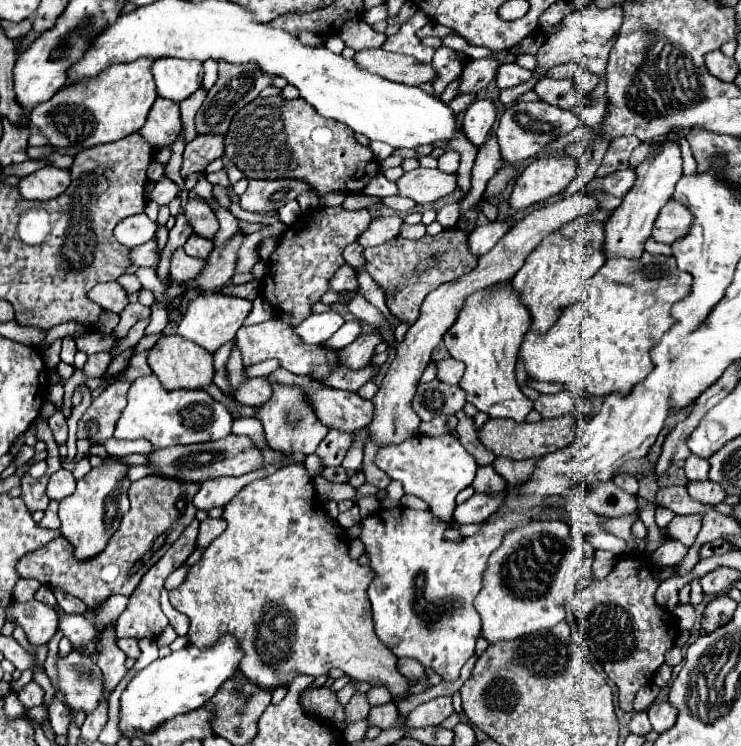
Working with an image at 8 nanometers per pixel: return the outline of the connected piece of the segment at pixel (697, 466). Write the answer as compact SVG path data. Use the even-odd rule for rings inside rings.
M691 455L685 461L685 475L689 481L705 481L707 479L707 471L709 471L709 461Z

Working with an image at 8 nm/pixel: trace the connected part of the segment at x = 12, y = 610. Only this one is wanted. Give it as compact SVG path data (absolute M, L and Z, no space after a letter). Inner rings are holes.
M13 601L9 609L5 609L5 621L11 621L15 625L21 625L27 633L27 641L31 645L47 645L55 631L57 631L57 613L49 605L43 605L39 601L27 601L19 603Z

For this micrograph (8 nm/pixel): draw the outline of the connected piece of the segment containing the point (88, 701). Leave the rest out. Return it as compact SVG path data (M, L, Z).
M71 651L67 657L57 659L59 687L65 693L67 705L75 711L93 711L103 695L101 669L95 661Z

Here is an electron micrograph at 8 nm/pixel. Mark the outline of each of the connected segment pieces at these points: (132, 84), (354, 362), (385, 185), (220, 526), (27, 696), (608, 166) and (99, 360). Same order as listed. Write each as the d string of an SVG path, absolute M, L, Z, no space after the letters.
M137 59L133 63L111 65L97 79L83 85L63 87L49 101L37 105L29 119L31 123L49 137L55 147L95 147L99 143L119 141L135 131L139 131L147 119L147 113L157 99L155 81L151 75L151 65L155 59Z
M373 331L367 335L359 335L351 345L341 349L338 353L337 363L350 369L359 370L366 367L373 357L373 349L383 341L381 331Z
M383 173L377 175L377 179L371 179L369 185L363 189L365 195L377 195L377 197L389 197L389 195L397 195L397 185L387 181L383 177Z
M205 519L199 527L199 535L197 535L197 549L205 549L209 547L209 543L219 537L225 529L225 521L223 519Z
M35 681L27 683L27 685L17 693L19 701L21 701L27 709L29 709L29 707L37 707L37 705L41 705L41 703L43 703L43 695L45 695L45 691L43 691Z
M619 137L619 139L611 141L611 145L603 157L603 163L597 169L597 177L607 177L619 169L627 169L629 167L629 155L639 143L641 141L637 137Z
M95 353L95 355L89 355L83 371L85 375L89 377L103 377L105 371L107 371L107 365L111 361L111 355L109 353Z

